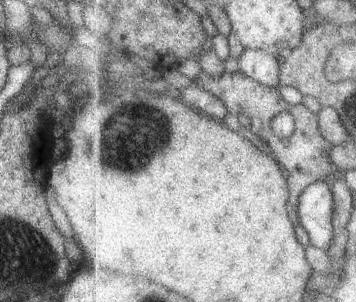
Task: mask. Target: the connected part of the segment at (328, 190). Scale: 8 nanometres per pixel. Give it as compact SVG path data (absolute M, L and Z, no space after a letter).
M320 181L311 184L300 202L300 218L310 232L312 244L328 251L334 244L334 220L336 197L332 182Z

